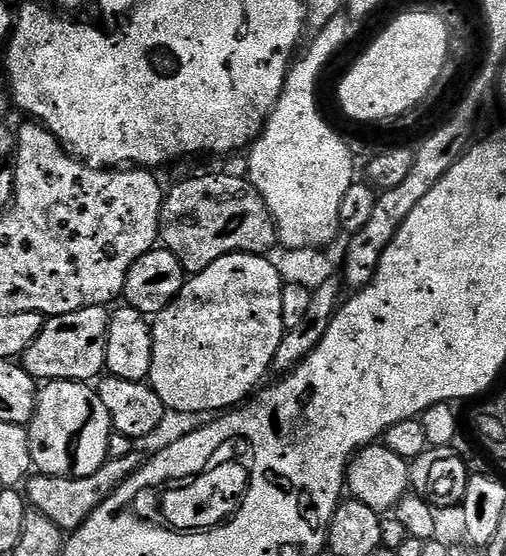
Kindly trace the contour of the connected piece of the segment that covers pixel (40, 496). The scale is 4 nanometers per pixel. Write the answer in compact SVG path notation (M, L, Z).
M141 452L126 457L110 457L99 469L87 477L49 477L43 473L31 476L24 485L24 496L29 508L40 515L48 515L63 531L80 528L113 493L144 464Z

